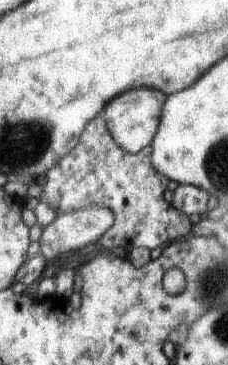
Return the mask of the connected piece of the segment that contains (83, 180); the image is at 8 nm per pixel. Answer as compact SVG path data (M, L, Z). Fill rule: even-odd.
M101 114L97 115L91 123L88 124L87 130L81 135L80 142L77 143L75 150L65 155L51 171L37 181L41 185L42 192L38 198L40 202L48 204L57 215L63 215L79 209L88 209L91 207L105 207L112 210L114 221L111 229L107 229L99 238L99 246L104 248L105 252L111 252L112 248L122 246L127 251L132 248L147 248L147 250L155 250L159 246L163 247L167 243L180 241L189 236L190 226L189 217L167 204L163 200L163 194L167 190L167 184L170 180L154 168L152 164L152 148L145 147L143 151L137 154L121 148L114 140L112 133L109 132L106 122Z

